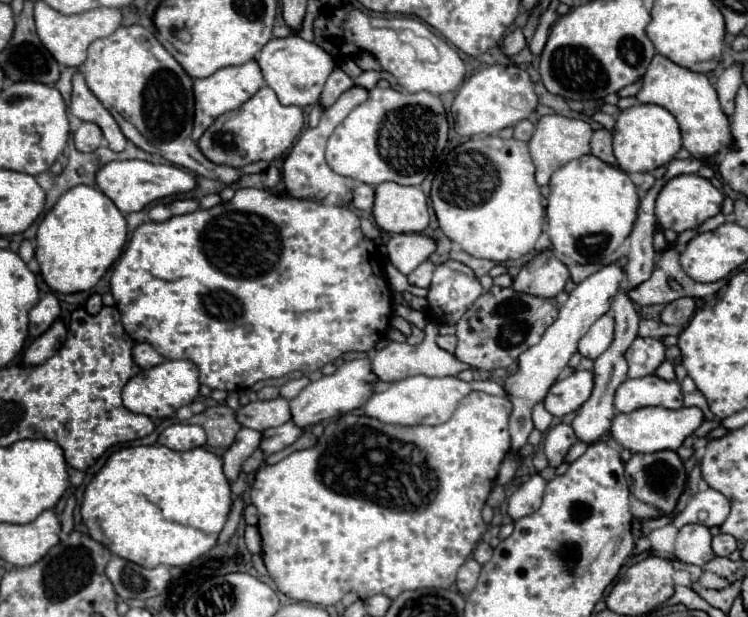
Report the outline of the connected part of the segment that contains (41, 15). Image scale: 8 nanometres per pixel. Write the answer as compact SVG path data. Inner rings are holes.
M36 1L34 7L34 19L36 19L36 33L44 47L52 53L52 57L62 65L62 67L80 67L86 61L86 49L92 41L104 39L112 35L120 23L122 23L122 13L120 9L110 9L110 7L98 7L80 15L62 15L56 9L48 7L44 1Z

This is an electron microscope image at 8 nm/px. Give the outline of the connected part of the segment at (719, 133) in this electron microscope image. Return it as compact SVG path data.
M658 53L654 55L648 71L642 77L642 89L638 91L636 99L640 103L654 103L668 109L680 125L682 145L692 155L702 155L702 157L714 155L724 151L732 143L728 117L722 113L718 95L712 89L708 77L702 73L694 73L690 69L684 69L672 63L670 59L666 59L664 55L658 55Z

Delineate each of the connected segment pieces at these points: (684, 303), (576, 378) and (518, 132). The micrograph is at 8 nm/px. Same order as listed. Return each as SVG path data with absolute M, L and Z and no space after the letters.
M682 297L682 299L676 299L672 303L668 303L660 315L662 323L666 325L678 325L678 327L684 327L692 315L696 311L696 299L694 297Z
M572 371L570 375L558 379L550 387L544 399L544 407L554 417L564 417L568 413L574 413L590 397L592 387L594 387L592 371Z
M528 119L514 125L514 137L520 141L528 141L532 137L532 131L534 131L534 125Z

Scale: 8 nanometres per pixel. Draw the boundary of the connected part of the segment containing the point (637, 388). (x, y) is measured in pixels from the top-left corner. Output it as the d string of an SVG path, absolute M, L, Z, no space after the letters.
M656 375L640 377L638 381L624 381L616 389L614 407L620 413L630 413L640 407L666 407L666 409L680 409L682 407L682 391L676 381L668 383Z

